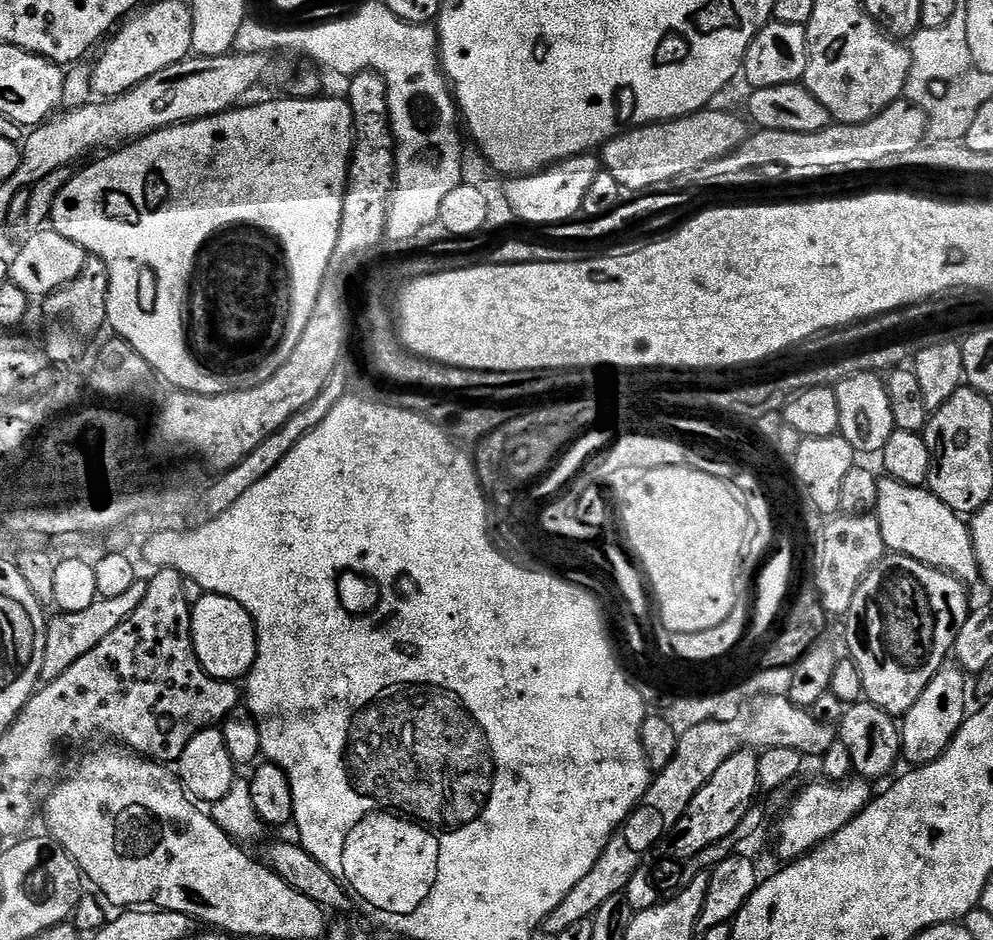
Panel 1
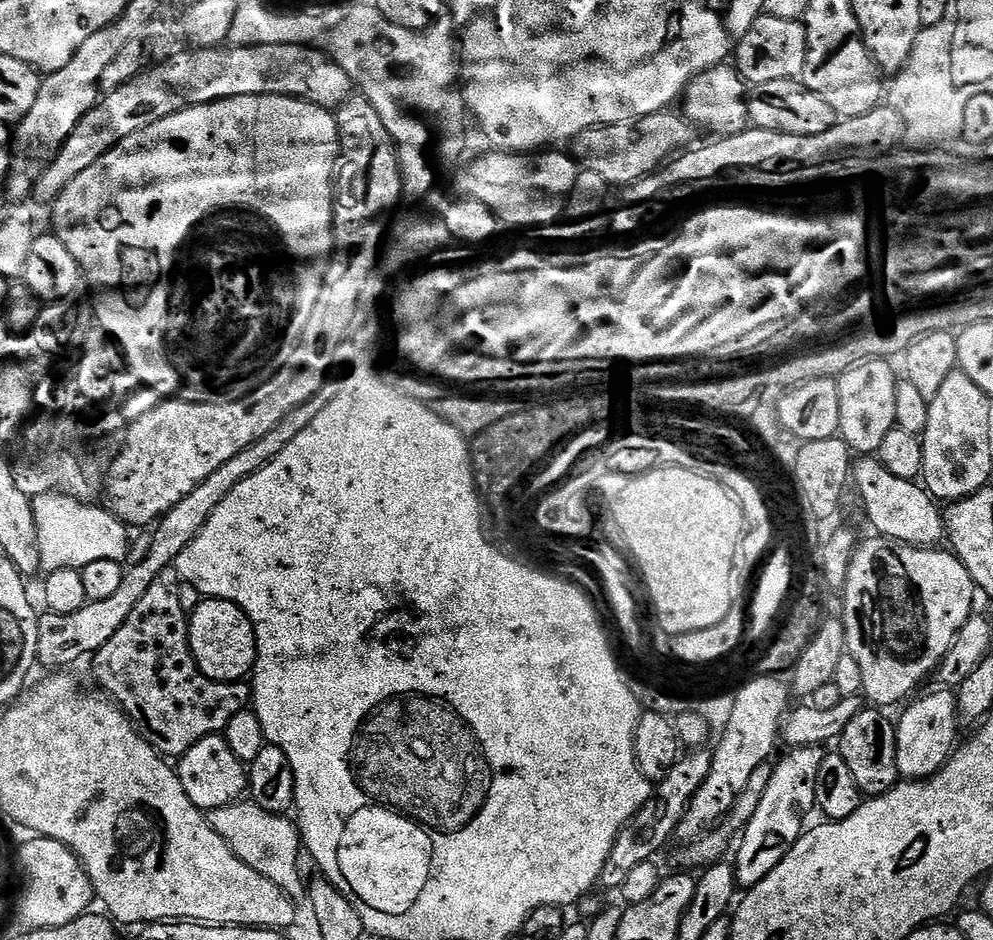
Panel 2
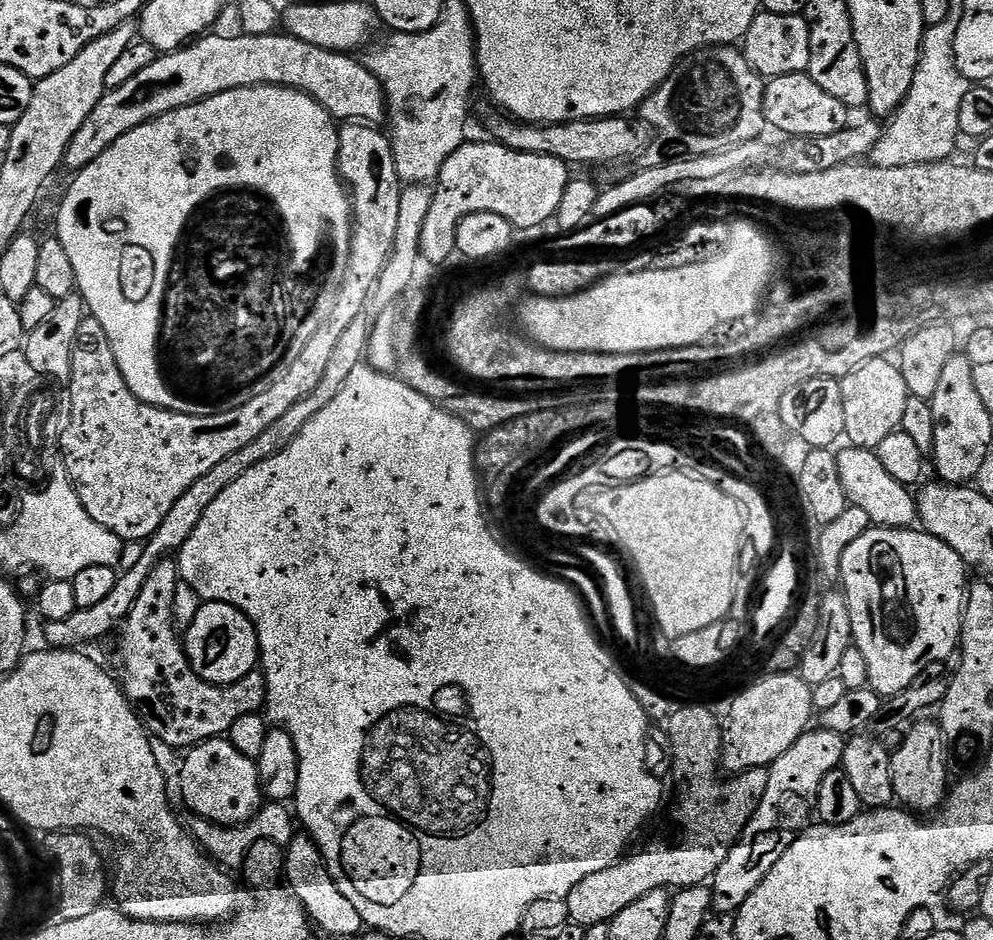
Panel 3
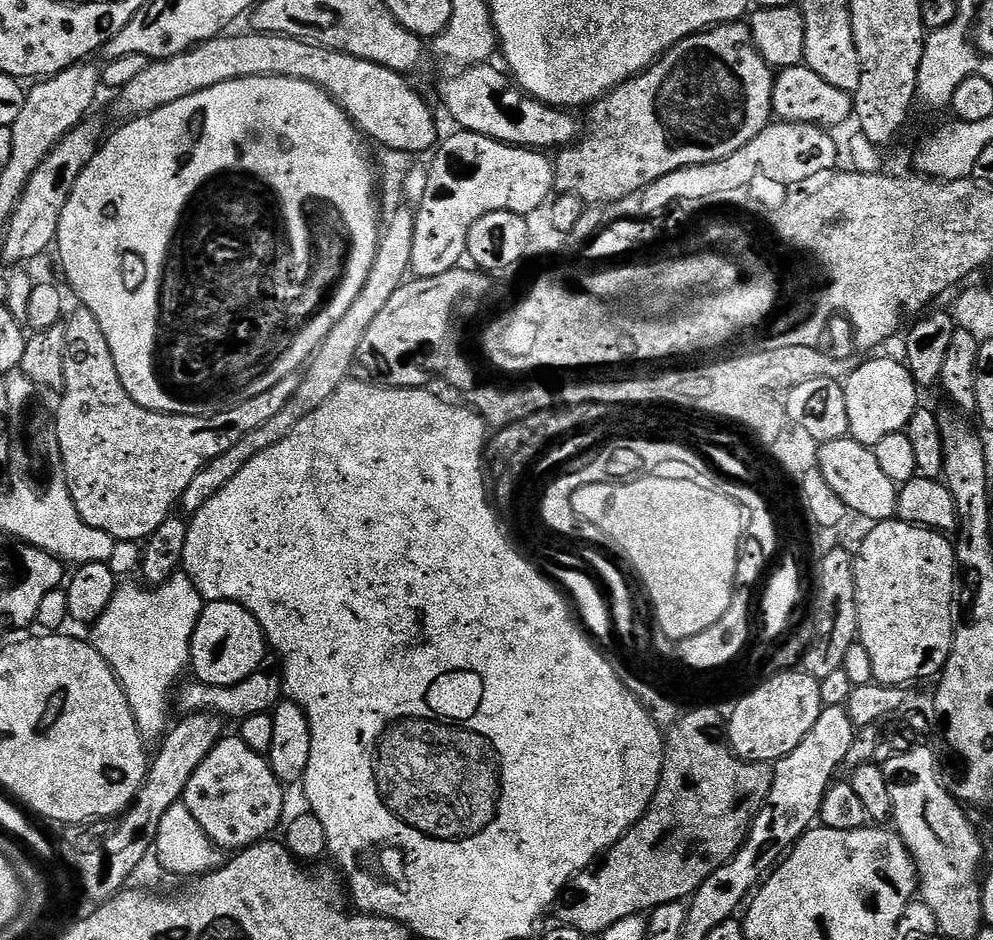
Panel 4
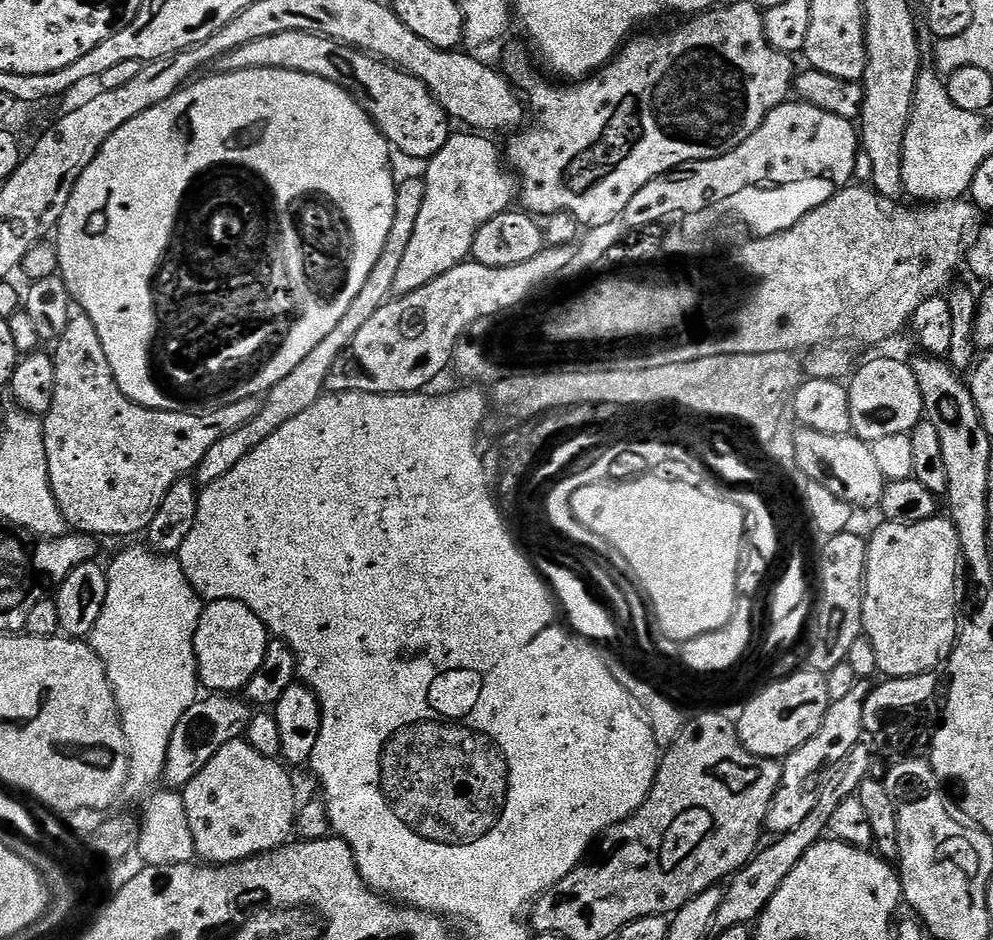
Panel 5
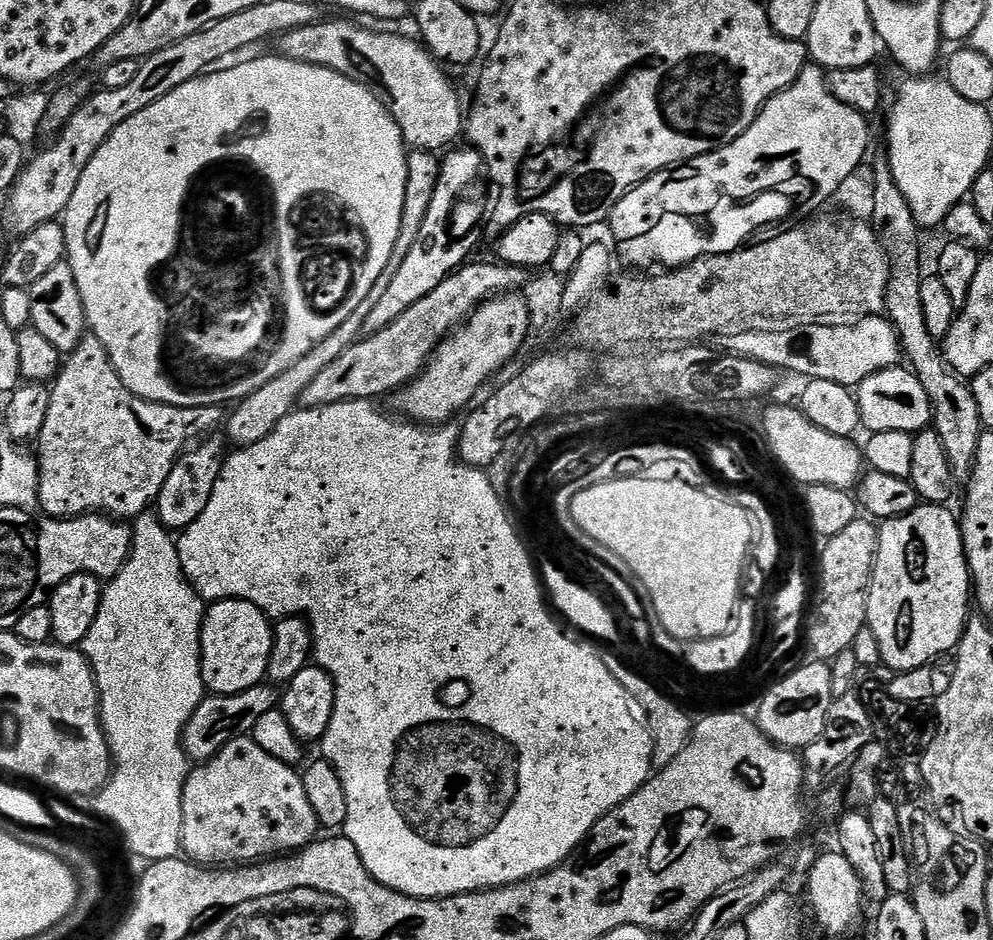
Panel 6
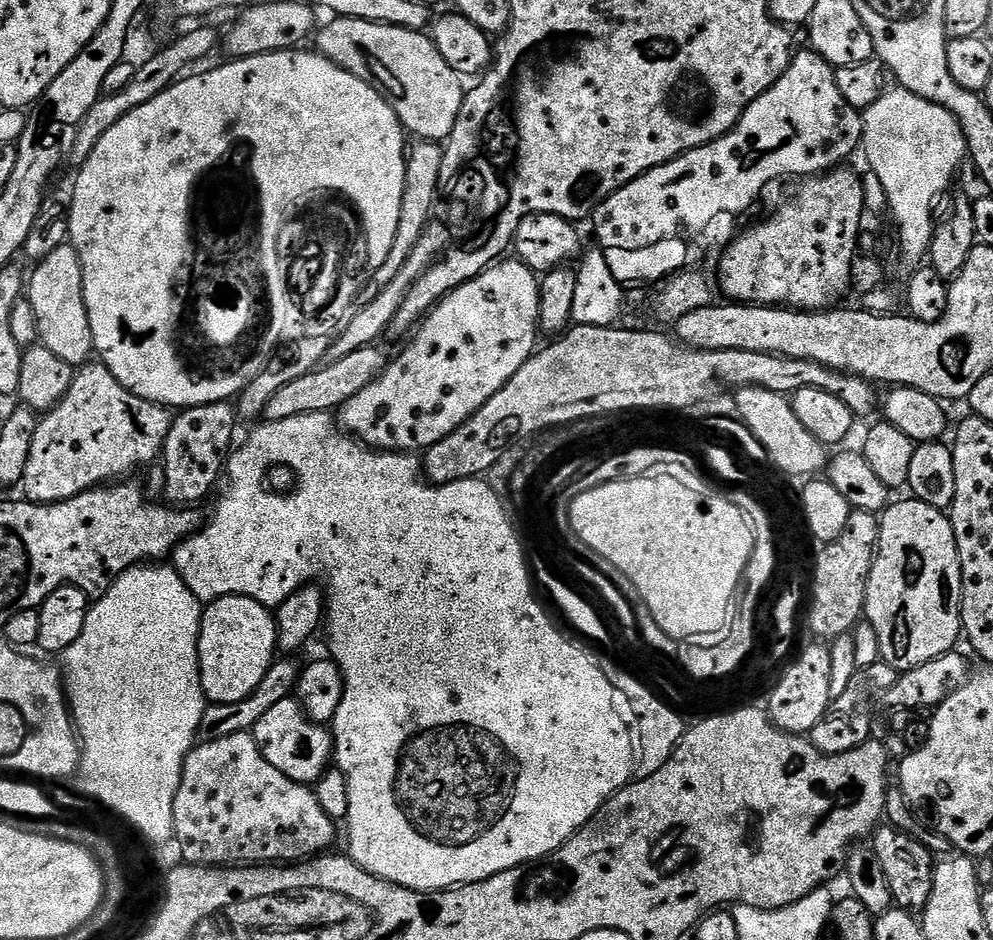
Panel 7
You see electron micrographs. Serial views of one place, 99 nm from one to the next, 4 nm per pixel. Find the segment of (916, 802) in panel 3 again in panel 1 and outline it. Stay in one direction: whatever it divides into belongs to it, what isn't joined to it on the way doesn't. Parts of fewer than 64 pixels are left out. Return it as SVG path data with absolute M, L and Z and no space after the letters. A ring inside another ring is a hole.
M956 662L945 663L938 674L930 678L930 686L918 694L918 702L904 713L900 724L900 747L903 759L909 760L909 765L933 764L950 746L969 715L968 692L970 696L969 677Z

